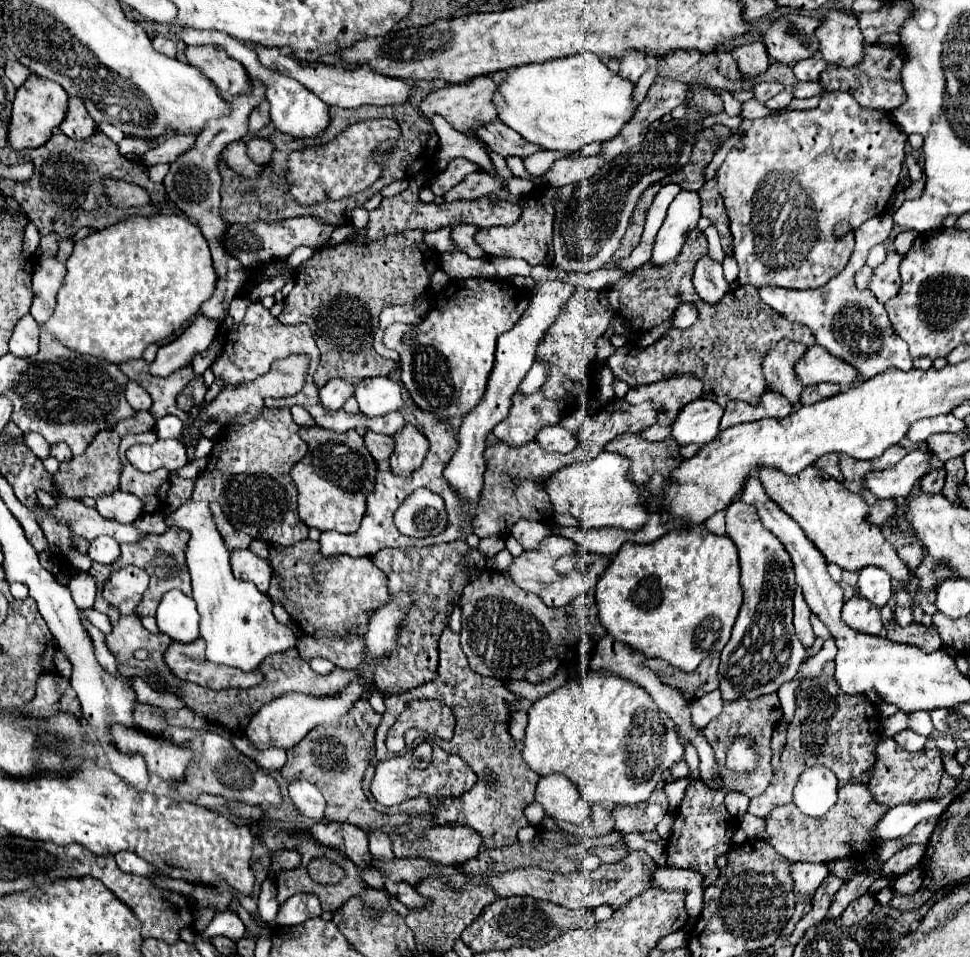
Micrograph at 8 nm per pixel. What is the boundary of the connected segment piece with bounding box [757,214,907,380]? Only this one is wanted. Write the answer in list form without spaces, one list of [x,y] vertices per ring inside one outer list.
[[[887,214],[873,216],[873,220],[867,220],[861,228],[857,228],[855,230],[855,250],[849,258],[849,264],[845,266],[843,272],[839,272],[833,280],[829,280],[821,288],[813,288],[813,290],[791,290],[791,288],[787,290],[787,288],[777,288],[777,286],[757,288],[759,298],[767,306],[771,306],[779,314],[783,314],[787,320],[807,324],[813,330],[817,344],[827,348],[831,354],[843,358],[845,362],[853,364],[859,370],[863,380],[869,380],[875,374],[881,374],[883,368],[905,366],[905,364],[897,364],[897,360],[893,360],[893,364],[891,364],[891,356],[897,358],[899,354],[907,354],[907,352],[899,352],[897,348],[893,348],[893,350],[887,348],[889,342],[893,346],[903,344],[903,342],[897,340],[897,336],[893,334],[895,330],[889,324],[885,306],[881,302],[877,302],[877,298],[871,292],[859,292],[853,282],[853,274],[861,266],[865,266],[869,248],[879,242],[885,242],[887,236],[891,234],[891,228],[893,228],[893,220]]]

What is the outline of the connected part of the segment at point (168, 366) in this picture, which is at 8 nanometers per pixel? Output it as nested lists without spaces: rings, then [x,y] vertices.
[[[199,314],[193,324],[173,342],[165,344],[159,348],[155,362],[151,364],[151,374],[155,376],[169,376],[171,372],[191,364],[193,356],[207,350],[211,342],[217,336],[219,330],[219,320],[205,318]]]

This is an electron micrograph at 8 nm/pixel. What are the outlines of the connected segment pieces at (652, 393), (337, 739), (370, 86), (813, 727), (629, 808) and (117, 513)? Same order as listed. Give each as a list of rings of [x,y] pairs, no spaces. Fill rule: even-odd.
[[[671,376],[667,380],[659,380],[657,384],[649,386],[637,386],[631,388],[625,396],[627,402],[645,402],[651,400],[655,410],[657,410],[657,422],[641,432],[641,436],[649,442],[665,440],[671,434],[671,424],[677,416],[677,412],[687,404],[703,394],[701,380],[697,376]]]
[[[361,698],[353,704],[353,708],[343,718],[341,726],[319,726],[313,728],[307,738],[287,750],[287,764],[283,766],[283,776],[287,782],[295,778],[305,778],[313,782],[327,800],[325,818],[333,822],[349,822],[361,830],[377,830],[383,826],[399,828],[411,822],[409,814],[381,814],[377,812],[365,792],[361,790],[365,768],[375,756],[375,730],[381,724],[381,714],[377,714],[367,698]]]
[[[257,46],[255,48],[261,64],[275,68],[277,72],[291,76],[299,80],[305,88],[309,88],[313,94],[317,94],[325,104],[329,106],[339,106],[339,108],[357,108],[357,106],[389,106],[389,104],[405,104],[409,102],[413,84],[399,80],[399,78],[387,78],[377,72],[373,72],[369,66],[361,70],[345,70],[343,66],[327,66],[327,64],[315,64],[315,62],[303,62],[299,60],[289,48],[265,48]]]
[[[833,662],[825,666],[817,680],[805,680],[801,688],[797,688],[795,696],[797,710],[793,722],[789,724],[781,766],[767,790],[749,802],[749,812],[759,818],[765,818],[775,806],[791,802],[797,778],[805,768],[825,766],[835,772],[839,782],[849,782],[851,778],[859,778],[861,774],[869,772],[875,762],[875,746],[881,738],[881,720],[873,718],[877,714],[877,706],[871,704],[863,694],[849,696],[841,692],[833,676]]]
[[[655,790],[647,802],[641,804],[617,804],[617,808],[611,808],[615,828],[623,834],[629,832],[649,832],[655,830],[657,822],[663,820],[667,814],[669,802],[665,790]]]
[[[115,490],[113,494],[101,494],[97,498],[97,510],[101,516],[117,522],[135,522],[143,512],[143,502],[129,492]]]

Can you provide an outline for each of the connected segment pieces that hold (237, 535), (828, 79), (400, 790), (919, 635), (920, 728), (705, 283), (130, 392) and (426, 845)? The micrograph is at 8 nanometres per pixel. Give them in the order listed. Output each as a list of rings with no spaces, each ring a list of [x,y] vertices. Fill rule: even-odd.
[[[211,502],[211,512],[213,512],[215,520],[217,520],[217,528],[219,528],[219,532],[221,532],[221,536],[223,536],[223,540],[225,540],[225,544],[227,544],[229,550],[249,548],[249,544],[251,544],[253,538],[247,536],[247,534],[243,534],[243,532],[239,532],[239,530],[235,530],[235,528],[229,524],[227,516],[221,512],[221,506],[217,506],[215,502]]]
[[[873,44],[865,48],[863,60],[853,68],[843,66],[827,66],[827,70],[821,74],[821,84],[825,90],[843,90],[853,94],[861,106],[873,108],[873,110],[895,110],[905,102],[905,90],[901,84],[901,68],[905,64],[907,52],[903,46],[885,46],[885,44]]]
[[[433,744],[433,756],[431,756],[431,762],[425,770],[419,770],[413,766],[412,749],[397,758],[379,762],[375,778],[371,782],[371,794],[375,796],[377,802],[381,802],[385,806],[393,806],[393,804],[401,804],[403,800],[415,798],[421,794],[429,794],[435,798],[459,796],[459,794],[467,792],[475,782],[477,782],[477,776],[459,756],[447,754],[437,744]]]
[[[895,620],[887,624],[887,638],[891,642],[901,642],[901,644],[915,644],[923,652],[933,652],[943,648],[943,640],[937,632],[935,626],[927,628],[923,624],[909,624],[909,626],[899,626]]]
[[[913,712],[911,714],[911,722],[909,722],[909,728],[917,734],[923,734],[923,736],[929,736],[935,728],[933,728],[933,722],[929,718],[929,712]]]
[[[709,254],[701,256],[695,264],[695,274],[693,274],[693,284],[701,300],[715,304],[723,298],[725,292],[729,292],[729,282],[723,276],[721,264],[715,262]]]
[[[133,380],[127,382],[125,396],[127,396],[127,402],[133,406],[133,410],[149,410],[151,408],[149,392],[143,386],[139,386],[137,382],[133,382]]]
[[[459,824],[431,826],[427,838],[419,842],[393,840],[393,852],[397,858],[423,858],[441,866],[455,866],[477,858],[481,848],[481,836],[477,836],[473,828]]]

